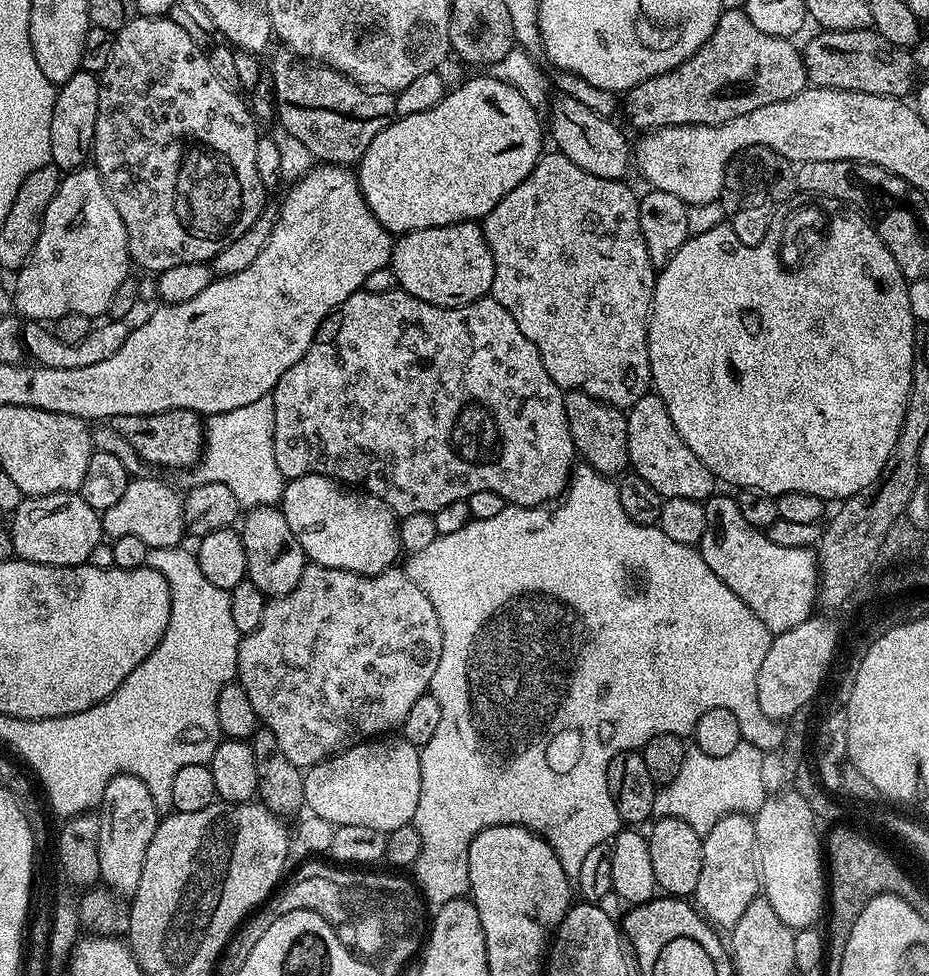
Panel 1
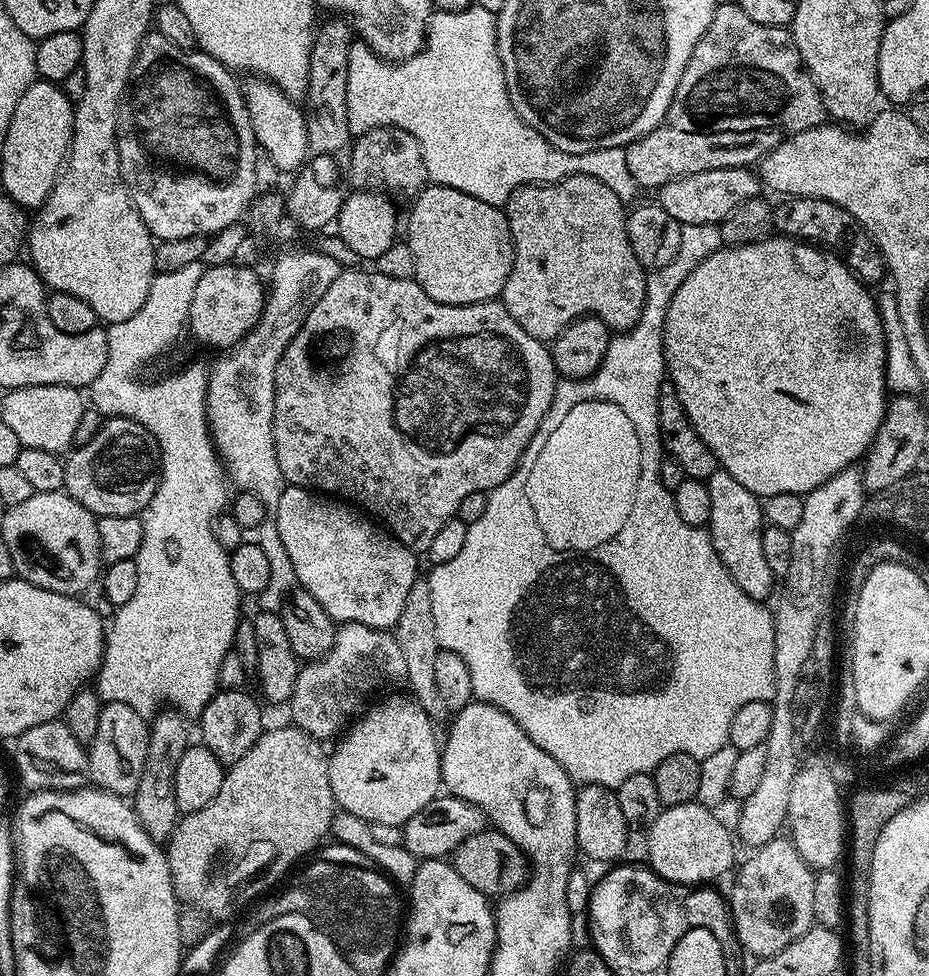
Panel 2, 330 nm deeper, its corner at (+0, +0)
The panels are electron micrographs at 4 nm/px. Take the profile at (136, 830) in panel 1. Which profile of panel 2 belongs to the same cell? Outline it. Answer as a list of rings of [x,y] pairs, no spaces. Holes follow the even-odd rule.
[[[122,702],[104,704],[98,718],[98,734],[87,745],[88,774],[97,788],[105,788],[115,796],[131,797],[142,782],[142,766],[146,766],[146,746],[150,724],[145,717]]]

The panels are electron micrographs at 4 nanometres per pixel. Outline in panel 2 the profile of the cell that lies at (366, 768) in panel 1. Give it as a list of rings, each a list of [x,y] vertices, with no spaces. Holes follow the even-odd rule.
[[[403,695],[388,696],[381,704],[373,703],[339,737],[340,745],[334,750],[331,749],[328,757],[330,790],[336,799],[337,809],[354,814],[368,824],[402,826],[410,818],[414,818],[418,810],[422,810],[431,800],[435,800],[442,788],[440,778],[442,744],[439,739],[436,741],[436,732],[432,729],[435,728],[434,721],[426,714],[426,710],[422,710],[417,700],[413,700],[411,695]]]

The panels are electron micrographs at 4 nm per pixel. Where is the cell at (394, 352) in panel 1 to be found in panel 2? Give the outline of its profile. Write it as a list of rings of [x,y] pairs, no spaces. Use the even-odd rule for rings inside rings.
[[[344,270],[338,278],[334,278],[330,290],[318,298],[310,314],[306,314],[302,330],[294,334],[290,346],[286,346],[278,362],[274,386],[274,450],[278,454],[278,466],[289,485],[359,506],[411,552],[424,554],[434,534],[438,534],[438,530],[442,530],[442,526],[456,516],[466,494],[487,494],[516,471],[526,446],[530,446],[538,426],[550,410],[557,387],[558,373],[549,345],[526,334],[526,330],[510,318],[499,299],[483,300],[477,304],[443,304],[427,296],[415,279],[386,278],[377,272]]]

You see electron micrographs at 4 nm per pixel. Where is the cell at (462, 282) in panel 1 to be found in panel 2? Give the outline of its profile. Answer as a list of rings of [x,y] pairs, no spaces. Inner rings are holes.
[[[429,183],[421,188],[411,202],[413,204],[412,209],[408,212],[408,236],[406,236],[406,242],[410,246],[410,251],[414,253],[414,270],[416,271],[414,279],[416,283],[422,286],[425,294],[430,298],[434,298],[434,302],[442,302],[443,304],[477,304],[483,300],[497,299],[503,293],[506,278],[512,269],[512,235],[510,234],[505,209],[490,202],[482,202],[482,198],[474,198],[462,190],[454,190],[450,186],[434,183]]]

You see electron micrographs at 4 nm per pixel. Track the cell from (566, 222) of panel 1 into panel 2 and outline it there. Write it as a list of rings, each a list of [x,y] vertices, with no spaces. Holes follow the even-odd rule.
[[[568,176],[558,181],[557,184],[525,184],[523,188],[514,190],[510,194],[506,205],[506,215],[512,235],[512,269],[506,278],[502,303],[510,314],[510,318],[514,318],[514,322],[518,322],[518,326],[522,326],[526,334],[545,342],[551,342],[565,326],[580,316],[596,316],[602,322],[606,322],[606,326],[616,334],[628,331],[640,321],[640,315],[648,297],[648,277],[646,270],[638,262],[638,258],[634,258],[634,250],[630,250],[625,201],[620,200],[618,194],[610,190],[610,186],[606,186],[604,182],[598,182],[598,178],[593,176]]]

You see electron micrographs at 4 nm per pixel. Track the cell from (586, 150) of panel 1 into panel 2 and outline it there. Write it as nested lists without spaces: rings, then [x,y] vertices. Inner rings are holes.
[[[719,168],[698,174],[686,174],[671,180],[658,190],[658,202],[681,224],[715,224],[730,215],[743,200],[755,200],[761,195],[762,184],[755,171],[743,168]]]

